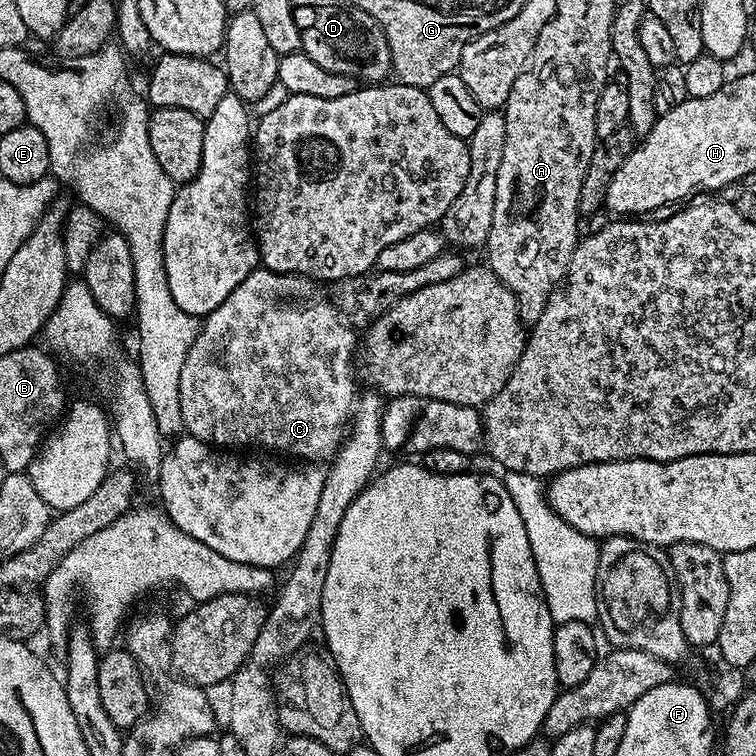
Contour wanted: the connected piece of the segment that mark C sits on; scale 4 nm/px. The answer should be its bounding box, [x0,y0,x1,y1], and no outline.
[180,266,358,462]

